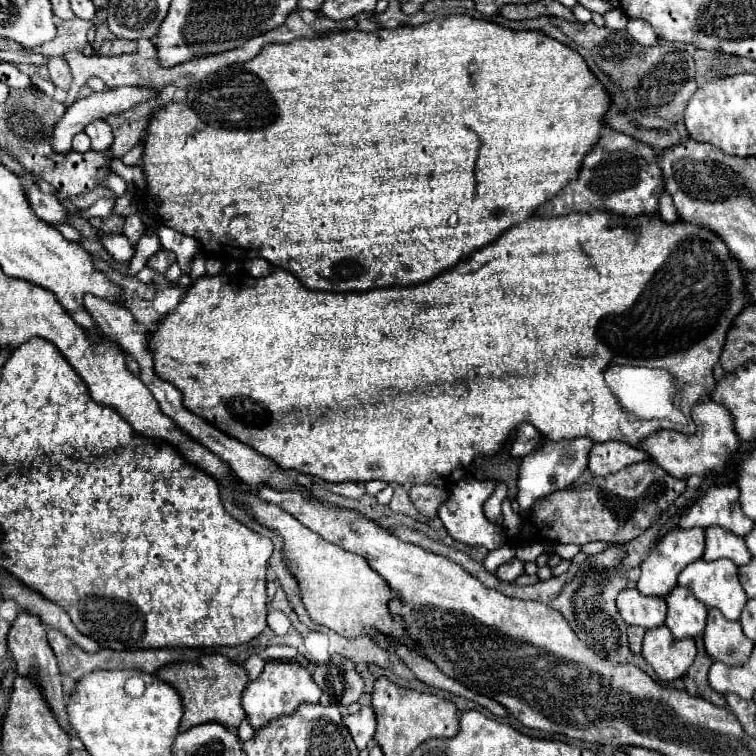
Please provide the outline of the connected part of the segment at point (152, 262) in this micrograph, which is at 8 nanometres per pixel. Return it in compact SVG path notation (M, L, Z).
M160 250L160 252L156 252L156 254L152 254L152 258L146 262L146 266L150 266L152 270L156 270L156 272L166 272L172 264L176 262L176 254L174 252L170 252L170 250Z

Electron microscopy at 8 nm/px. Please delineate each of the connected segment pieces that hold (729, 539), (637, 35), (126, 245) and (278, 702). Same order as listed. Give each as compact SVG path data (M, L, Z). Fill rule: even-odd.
M712 526L712 530L706 530L706 550L702 558L708 562L728 558L736 566L742 566L748 564L752 556L742 538L736 538L736 534L732 534L730 530L720 530L720 526Z
M630 18L626 30L628 30L628 34L630 34L636 42L640 42L642 46L656 46L656 44L660 42L658 36L654 34L652 26L650 26L648 22L644 22L644 20L634 20L634 18Z
M96 230L96 236L100 238L106 252L114 258L114 262L118 262L122 266L130 264L132 256L136 252L136 246L124 234L106 234L102 230Z
M266 662L262 674L246 686L242 696L242 706L248 712L248 722L252 724L252 728L260 730L274 718L294 714L300 704L318 702L320 696L322 690L314 682L312 674L298 662Z

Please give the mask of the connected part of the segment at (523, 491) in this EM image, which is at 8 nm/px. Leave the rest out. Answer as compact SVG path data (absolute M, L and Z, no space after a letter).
M590 438L558 440L558 442L546 442L540 450L526 454L522 460L522 466L520 466L520 476L518 476L518 504L520 504L520 508L532 508L532 504L538 498L548 496L554 490L572 486L588 466L588 452L590 452L592 444L594 442Z

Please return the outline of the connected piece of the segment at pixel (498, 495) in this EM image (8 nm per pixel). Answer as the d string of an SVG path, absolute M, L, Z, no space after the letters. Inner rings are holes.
M498 482L496 486L496 492L492 492L492 498L488 498L486 502L486 518L494 524L502 524L502 510L500 510L500 504L502 500L506 498L506 484Z

